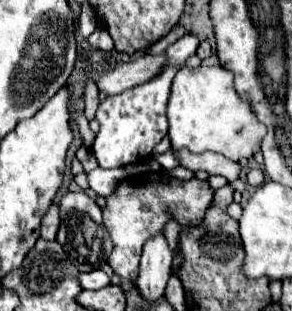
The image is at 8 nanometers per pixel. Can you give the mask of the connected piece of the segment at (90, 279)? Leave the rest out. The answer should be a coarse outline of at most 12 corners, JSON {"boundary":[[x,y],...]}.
{"boundary":[[102,270],[80,274],[84,290],[100,290],[110,284]]}

